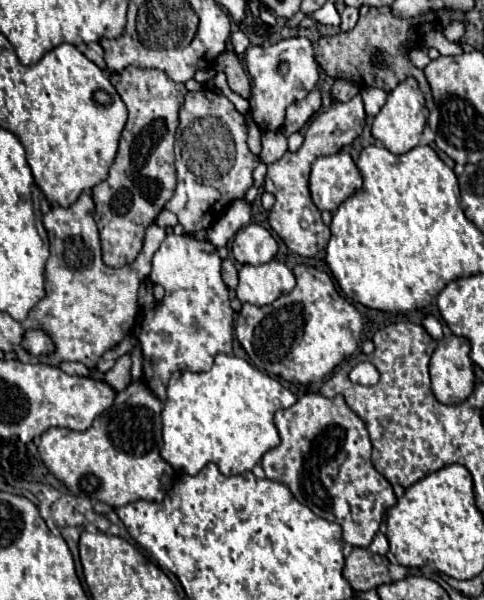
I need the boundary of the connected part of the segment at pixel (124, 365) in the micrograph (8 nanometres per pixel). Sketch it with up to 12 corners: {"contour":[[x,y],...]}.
{"contour":[[132,356],[118,358],[104,380],[116,392],[130,384]]}

